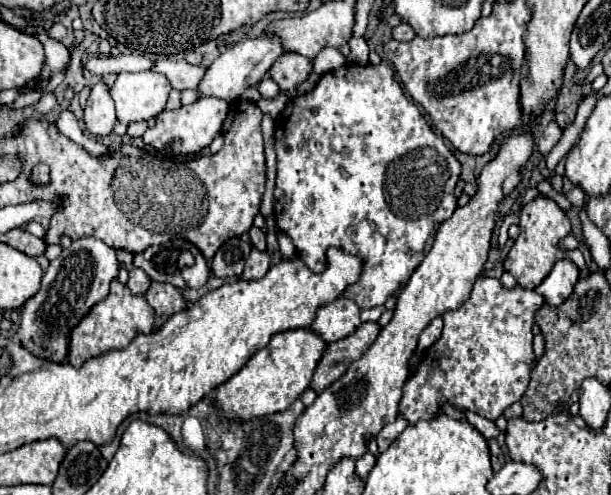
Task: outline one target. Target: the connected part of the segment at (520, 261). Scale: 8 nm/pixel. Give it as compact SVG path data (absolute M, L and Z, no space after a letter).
M538 197L530 203L526 203L520 211L520 235L518 239L514 241L512 249L508 251L506 259L504 259L504 269L508 273L512 273L518 281L520 287L524 289L534 289L542 283L542 279L552 271L554 263L560 259L560 257L568 257L572 259L578 267L586 267L586 261L582 257L580 251L562 251L558 247L558 241L570 233L570 219L566 217L566 213L558 207L556 201L548 199L548 197Z

